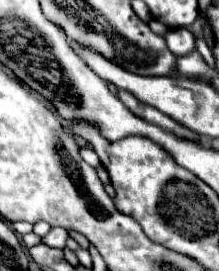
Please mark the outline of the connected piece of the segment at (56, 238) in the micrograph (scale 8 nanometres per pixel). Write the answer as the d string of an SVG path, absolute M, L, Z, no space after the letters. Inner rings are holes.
M51 228L47 236L43 236L43 244L51 246L51 248L65 248L65 242L67 242L69 234L65 228Z

